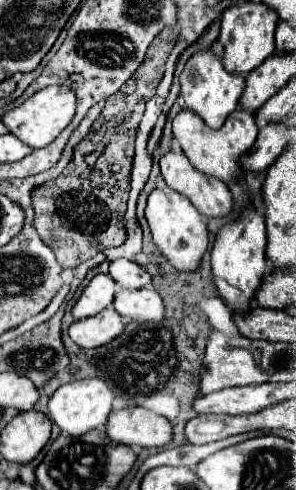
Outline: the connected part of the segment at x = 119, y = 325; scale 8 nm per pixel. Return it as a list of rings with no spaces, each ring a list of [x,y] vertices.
[[[110,305],[102,313],[76,321],[70,325],[70,337],[76,345],[82,349],[94,349],[100,345],[108,345],[108,341],[114,341],[124,333],[124,319],[116,313],[116,309]]]

